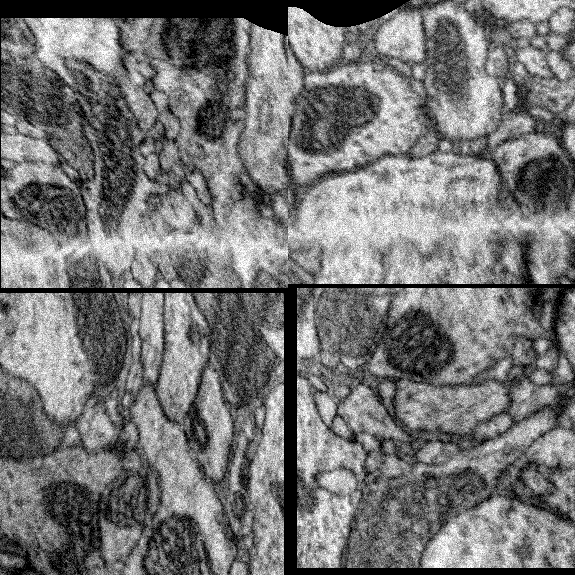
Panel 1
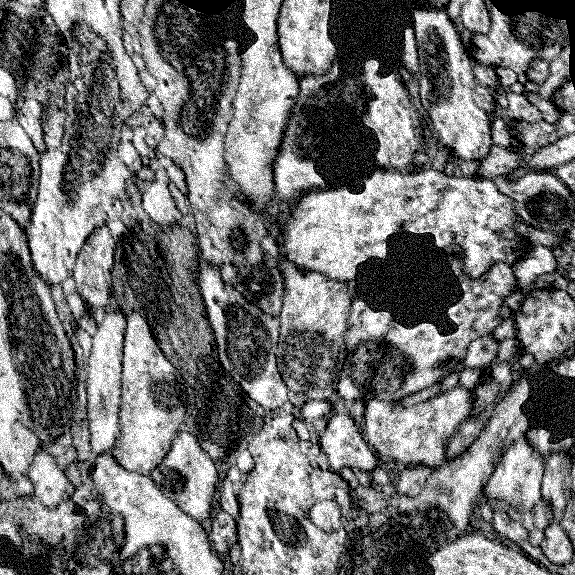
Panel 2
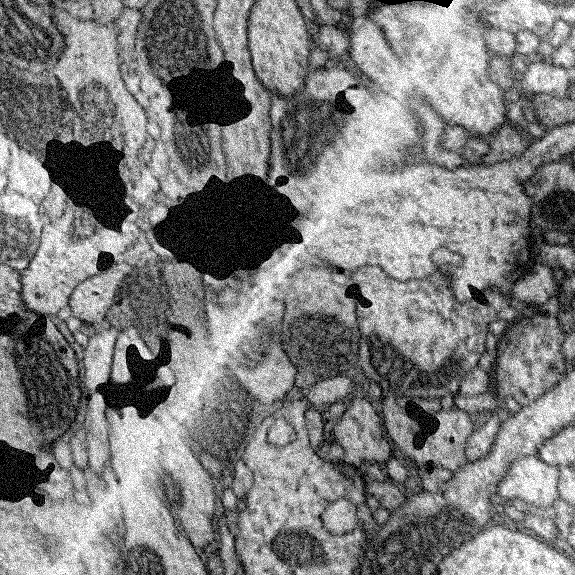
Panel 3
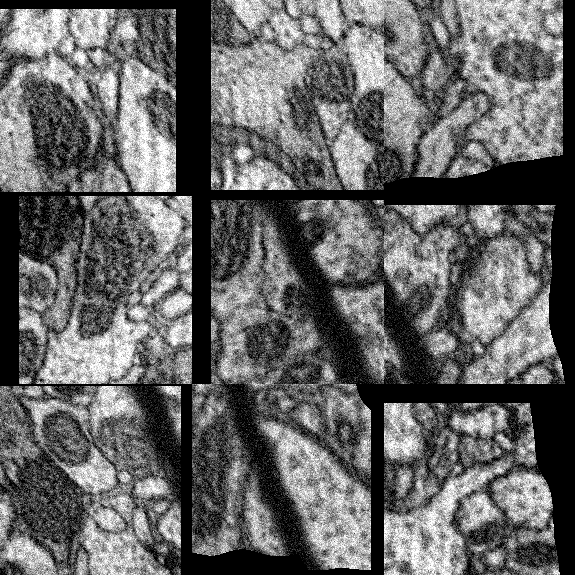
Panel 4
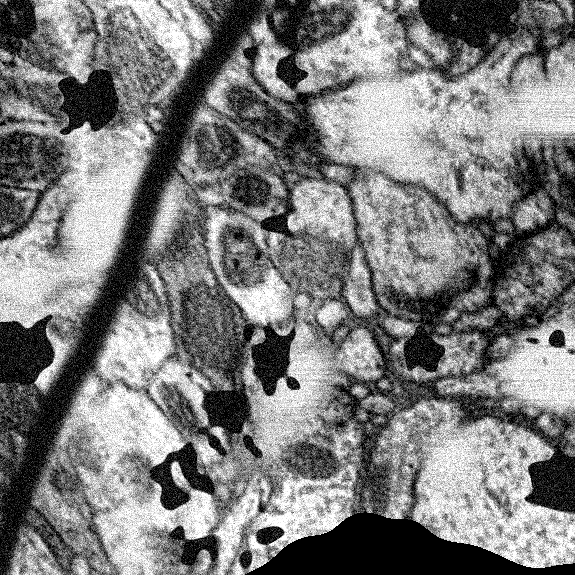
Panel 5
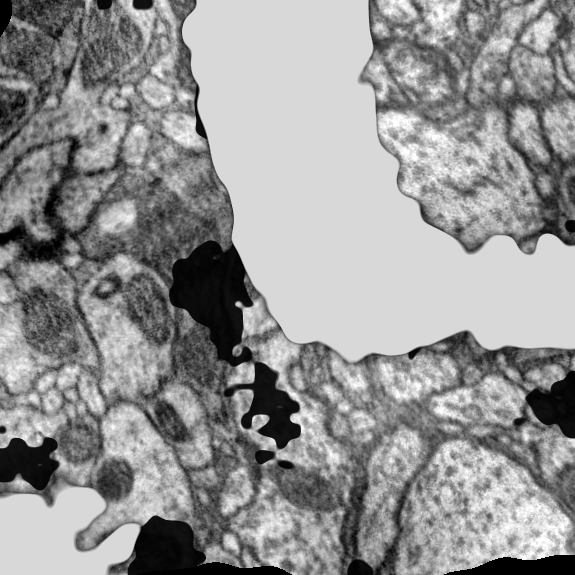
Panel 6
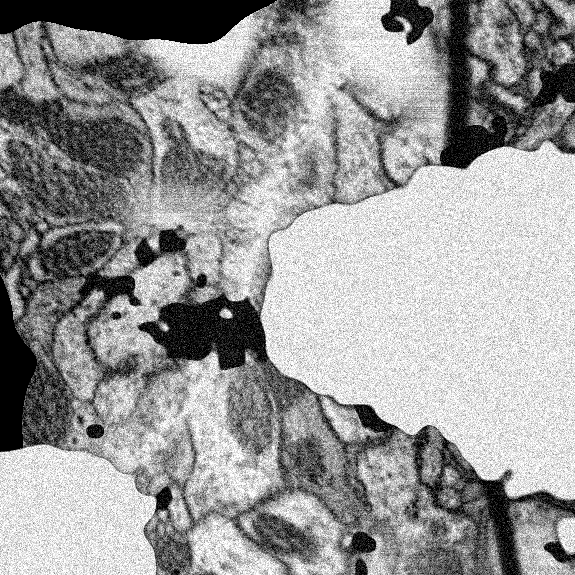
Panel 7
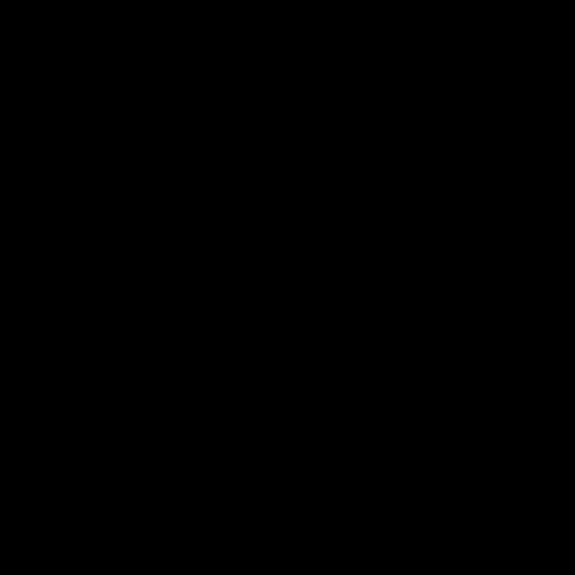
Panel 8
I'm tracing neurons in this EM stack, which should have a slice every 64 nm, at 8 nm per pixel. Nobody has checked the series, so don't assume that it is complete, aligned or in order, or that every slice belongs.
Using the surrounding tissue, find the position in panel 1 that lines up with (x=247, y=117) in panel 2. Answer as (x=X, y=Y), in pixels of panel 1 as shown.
(x=261, y=121)

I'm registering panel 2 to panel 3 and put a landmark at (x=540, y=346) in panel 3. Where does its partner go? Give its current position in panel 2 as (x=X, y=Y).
(x=559, y=312)

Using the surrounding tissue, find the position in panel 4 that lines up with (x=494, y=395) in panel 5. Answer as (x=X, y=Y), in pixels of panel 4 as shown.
(x=256, y=389)

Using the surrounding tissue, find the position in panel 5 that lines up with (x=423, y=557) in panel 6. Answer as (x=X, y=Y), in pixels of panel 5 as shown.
(x=439, y=527)

